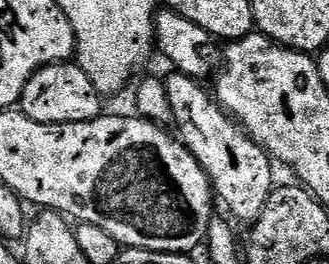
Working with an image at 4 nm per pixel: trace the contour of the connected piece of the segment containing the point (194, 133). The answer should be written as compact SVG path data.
M181 71L171 72L171 77L165 78L166 90L168 91L168 101L174 112L173 124L182 128L180 132L180 140L188 151L192 151L192 155L200 163L200 167L204 167L204 171L208 175L211 185L214 186L214 192L217 200L222 201L230 208L229 216L235 222L246 221L252 223L264 211L264 207L268 203L270 194L276 188L274 182L274 169L272 158L265 149L246 134L245 129L218 104L217 100L209 92L206 93L198 86L199 82L193 77L186 76Z

